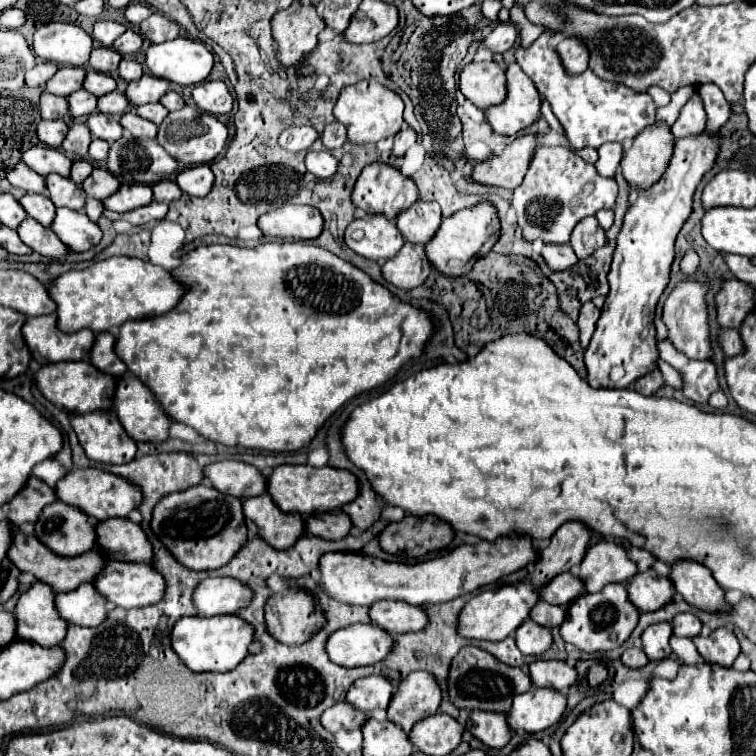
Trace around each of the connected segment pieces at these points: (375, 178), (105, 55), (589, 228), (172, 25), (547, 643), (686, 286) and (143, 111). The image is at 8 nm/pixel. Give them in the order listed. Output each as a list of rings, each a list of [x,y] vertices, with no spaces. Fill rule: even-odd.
[[[370,164],[362,170],[362,174],[356,180],[356,186],[352,190],[352,204],[356,208],[362,208],[366,214],[382,214],[390,222],[396,220],[396,216],[410,208],[418,198],[418,188],[410,178],[404,178],[396,168],[390,168],[386,164]]]
[[[94,48],[90,54],[90,68],[104,72],[104,74],[114,74],[118,70],[122,56],[114,48]]]
[[[596,216],[582,218],[582,222],[578,222],[570,238],[570,246],[580,260],[594,254],[594,250],[598,250],[598,246],[602,246],[604,242],[604,228],[598,224]]]
[[[152,14],[152,16],[148,16],[148,18],[140,24],[140,32],[144,32],[144,36],[146,36],[150,42],[158,44],[158,42],[162,42],[162,40],[174,40],[174,38],[178,36],[178,26],[176,26],[176,22],[168,20],[168,18],[162,16],[162,14]]]
[[[526,620],[516,630],[516,646],[518,650],[522,650],[522,654],[540,656],[552,646],[552,634],[548,628],[542,628],[536,622]]]
[[[694,278],[680,280],[676,288],[668,294],[664,302],[664,324],[668,330],[668,339],[676,349],[689,358],[710,360],[712,358],[712,340],[710,340],[710,324],[708,324],[708,302],[706,294],[710,292],[708,282],[700,282]]]
[[[154,102],[154,104],[140,106],[140,108],[138,108],[138,114],[140,114],[142,118],[146,118],[146,120],[154,122],[154,124],[160,124],[160,122],[166,118],[168,110],[166,110],[166,108],[162,108],[162,104],[160,104],[160,102]]]

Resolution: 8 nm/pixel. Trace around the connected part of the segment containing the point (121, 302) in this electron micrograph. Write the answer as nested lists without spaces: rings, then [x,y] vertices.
[[[114,256],[104,262],[96,262],[86,270],[70,270],[58,276],[48,286],[50,298],[56,302],[58,330],[78,332],[90,328],[94,334],[112,332],[126,320],[150,318],[168,312],[178,304],[182,296],[182,286],[172,278],[172,274],[150,262],[138,258]]]

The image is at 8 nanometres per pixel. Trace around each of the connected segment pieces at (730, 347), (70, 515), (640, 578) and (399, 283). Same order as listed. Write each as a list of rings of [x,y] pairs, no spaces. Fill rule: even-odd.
[[[720,330],[720,344],[726,352],[726,356],[738,356],[744,348],[744,342],[740,338],[738,330]]]
[[[62,502],[46,506],[34,524],[36,538],[60,556],[80,556],[96,546],[94,526],[80,510],[70,510]]]
[[[652,568],[646,572],[638,572],[634,578],[630,578],[626,590],[628,590],[630,602],[640,612],[660,610],[674,596],[674,586],[672,586],[670,578],[658,576]]]
[[[406,242],[392,260],[382,264],[382,278],[402,290],[414,290],[422,286],[428,274],[430,264],[426,262],[424,246],[410,246],[410,242]]]

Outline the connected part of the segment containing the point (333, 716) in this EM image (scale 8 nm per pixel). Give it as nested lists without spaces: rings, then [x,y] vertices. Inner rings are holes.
[[[344,700],[336,702],[328,710],[324,710],[320,716],[322,726],[332,734],[336,734],[338,730],[360,728],[364,720],[366,720],[366,714],[362,714],[360,710],[354,710],[354,706],[348,706],[348,702]]]

